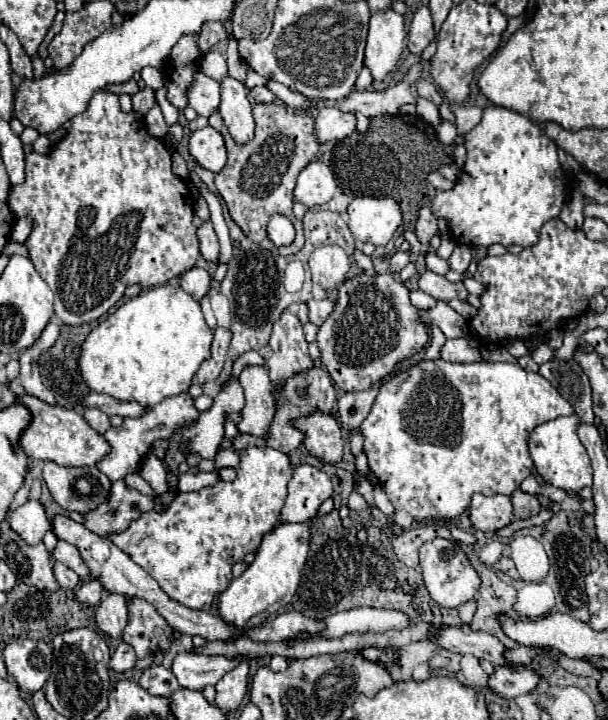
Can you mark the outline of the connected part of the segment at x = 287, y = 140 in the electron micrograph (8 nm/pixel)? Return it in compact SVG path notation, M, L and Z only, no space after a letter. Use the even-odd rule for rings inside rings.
M257 103L253 107L253 117L255 117L257 129L255 129L253 141L249 141L247 145L233 143L219 113L213 113L209 117L209 125L221 131L227 145L227 163L217 173L215 185L221 197L225 199L233 221L243 229L243 233L251 241L269 249L273 255L281 255L281 249L269 241L267 223L273 215L285 215L295 225L297 235L295 235L295 241L287 249L283 249L283 255L295 255L303 247L305 237L303 237L301 221L295 219L291 211L293 207L291 193L295 189L295 177L319 153L315 119L307 111L297 111L283 103Z

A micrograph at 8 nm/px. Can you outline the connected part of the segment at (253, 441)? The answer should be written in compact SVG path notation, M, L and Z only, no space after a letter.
M239 435L239 437L235 437L235 441L233 441L233 447L235 447L237 451L245 449L247 445L265 445L265 441L259 439L259 437L253 437L253 435Z

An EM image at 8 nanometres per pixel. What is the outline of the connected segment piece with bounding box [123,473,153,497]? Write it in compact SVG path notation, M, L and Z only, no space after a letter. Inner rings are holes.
M131 473L131 475L127 475L123 481L125 481L125 485L127 485L129 489L137 489L139 493L153 497L153 489L151 489L151 487L145 483L145 479L143 479L141 475L137 475L137 473Z

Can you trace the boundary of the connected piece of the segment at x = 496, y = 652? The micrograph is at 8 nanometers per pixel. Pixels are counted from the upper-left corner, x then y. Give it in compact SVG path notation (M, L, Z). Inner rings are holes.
M443 627L441 635L437 639L439 645L443 645L445 649L453 651L453 653L471 653L475 655L477 659L487 659L491 661L493 665L501 665L501 667L511 667L515 669L517 665L513 663L507 663L505 659L505 651L507 647L497 639L493 637L491 633L483 633L483 631L469 631L469 629L459 629L459 627Z

